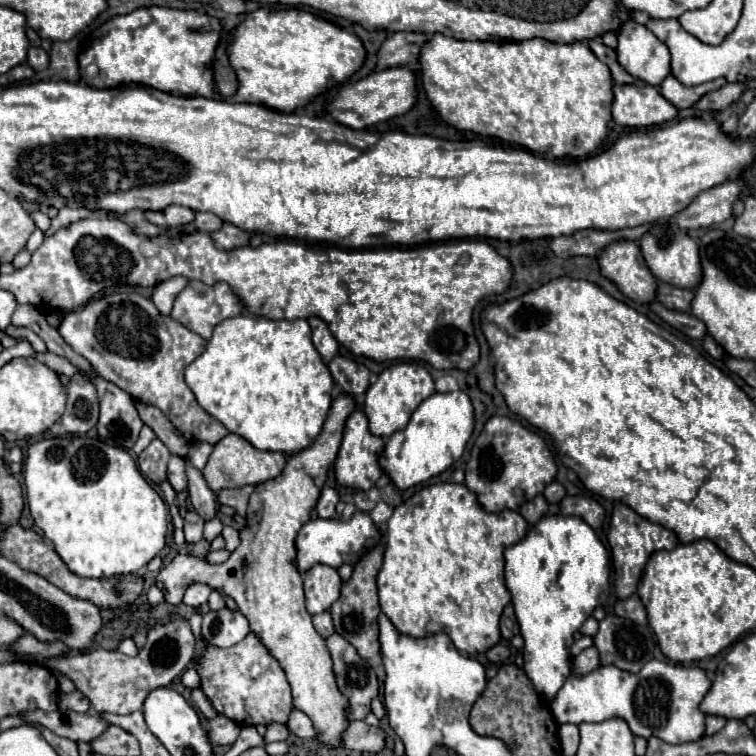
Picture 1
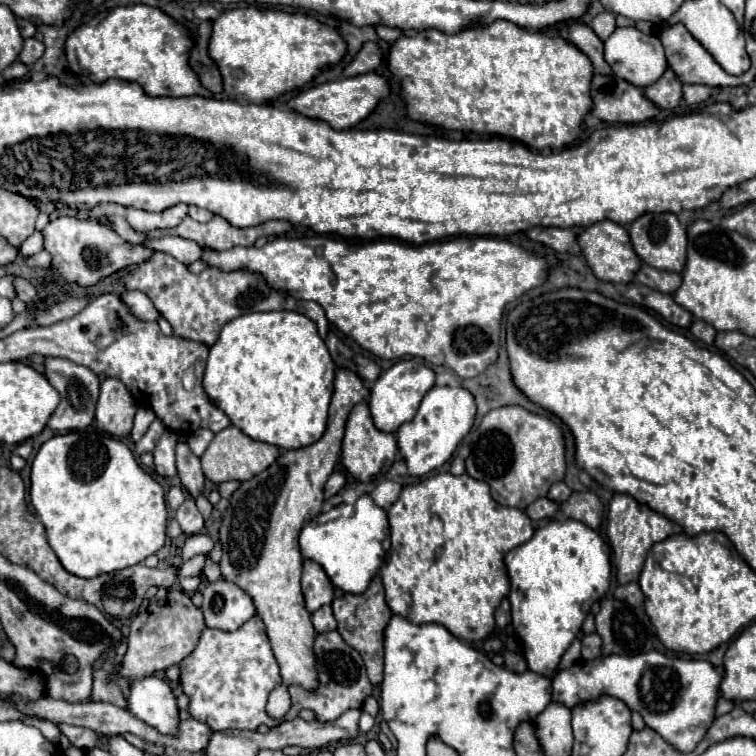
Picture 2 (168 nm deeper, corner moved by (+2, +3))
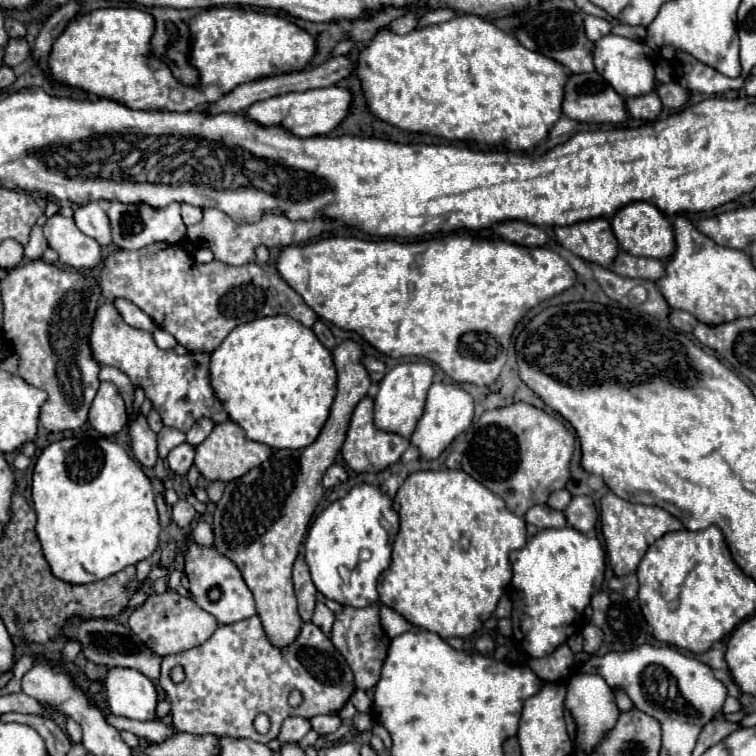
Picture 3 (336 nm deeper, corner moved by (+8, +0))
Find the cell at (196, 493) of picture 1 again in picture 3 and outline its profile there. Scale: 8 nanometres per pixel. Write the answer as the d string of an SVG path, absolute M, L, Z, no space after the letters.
M184 442L184 444L176 446L176 448L168 454L166 460L168 460L168 466L170 466L170 470L172 470L174 474L184 476L184 474L188 474L188 470L190 470L192 464L194 464L194 448Z

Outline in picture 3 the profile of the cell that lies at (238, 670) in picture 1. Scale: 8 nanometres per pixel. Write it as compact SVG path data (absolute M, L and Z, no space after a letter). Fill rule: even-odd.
M258 616L218 626L202 646L176 656L166 656L158 682L170 698L172 722L178 732L250 738L262 744L268 744L278 736L280 726L288 716L312 718L318 714L336 714L356 690L350 666L318 626L312 622L302 624L296 642L286 646L286 650L280 650L266 638ZM176 664L182 664L186 670L186 678L180 684L170 680L170 670ZM290 690L300 690L304 696L304 702L298 708L288 704ZM256 714L266 714L270 718L266 736L258 736L254 730Z

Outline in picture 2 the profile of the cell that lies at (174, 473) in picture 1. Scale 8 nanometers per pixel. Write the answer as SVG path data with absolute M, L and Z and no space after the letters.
M166 429L162 433L162 437L158 439L156 443L156 449L154 449L154 467L156 467L156 473L162 475L162 477L172 477L176 475L176 457L174 457L174 449L176 449L176 433Z

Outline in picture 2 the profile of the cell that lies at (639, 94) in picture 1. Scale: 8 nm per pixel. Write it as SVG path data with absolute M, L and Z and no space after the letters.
M594 75L590 97L590 113L606 123L644 123L658 113L642 89L614 75Z

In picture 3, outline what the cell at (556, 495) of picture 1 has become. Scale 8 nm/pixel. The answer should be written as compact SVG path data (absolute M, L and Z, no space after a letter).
M558 490L558 492L552 492L552 494L550 494L548 506L554 508L554 510L564 510L570 500L572 500L572 494L570 494L568 490Z

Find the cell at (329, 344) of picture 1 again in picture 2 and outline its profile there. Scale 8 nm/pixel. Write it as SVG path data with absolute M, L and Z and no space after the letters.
M154 251L152 257L140 265L136 265L130 273L120 277L120 283L126 289L138 289L150 297L154 307L160 311L160 315L172 325L178 337L204 343L212 347L216 339L220 337L222 327L248 313L256 311L282 311L292 309L306 317L310 317L318 325L318 333L324 339L328 335L328 319L324 309L314 301L298 301L294 297L288 297L286 291L272 289L260 273L248 271L248 269L236 269L236 271L222 271L218 267L206 267L202 273L190 273L184 263L174 259L168 253Z

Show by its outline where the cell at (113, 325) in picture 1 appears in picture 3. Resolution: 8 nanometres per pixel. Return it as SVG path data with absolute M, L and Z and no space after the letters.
M108 302L98 306L98 312L92 320L90 350L92 358L100 366L108 364L122 370L136 388L142 388L146 392L152 408L162 416L164 426L188 432L200 418L210 418L214 424L228 420L228 414L216 400L214 390L208 382L208 354L178 356L174 350L158 348L150 332L124 324L122 316Z

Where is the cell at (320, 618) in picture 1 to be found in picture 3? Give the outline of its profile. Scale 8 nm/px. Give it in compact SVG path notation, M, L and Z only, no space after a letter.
M318 602L316 610L314 610L314 616L312 616L312 624L322 628L322 632L326 636L330 636L330 630L332 630L332 624L334 624L334 612L328 606L324 606L322 602Z

